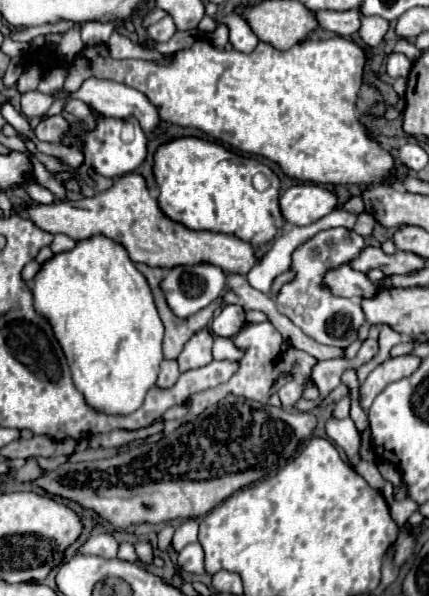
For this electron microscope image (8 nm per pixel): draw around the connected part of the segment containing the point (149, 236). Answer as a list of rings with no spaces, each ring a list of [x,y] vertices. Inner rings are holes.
[[[126,173],[114,181],[114,185],[94,197],[82,197],[78,201],[54,199],[50,205],[44,203],[24,203],[26,215],[34,219],[36,227],[50,233],[64,233],[74,241],[90,239],[94,235],[104,235],[120,243],[132,261],[140,261],[152,267],[174,267],[174,265],[194,265],[200,261],[218,265],[226,273],[248,273],[258,257],[246,241],[234,235],[214,233],[214,231],[192,231],[182,223],[170,221],[158,201],[150,195],[146,179],[138,173]]]

